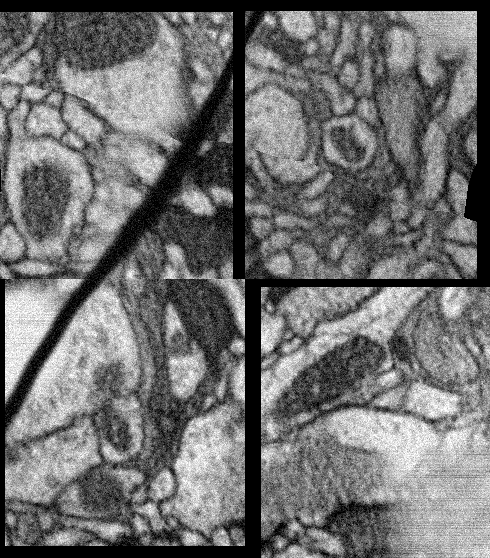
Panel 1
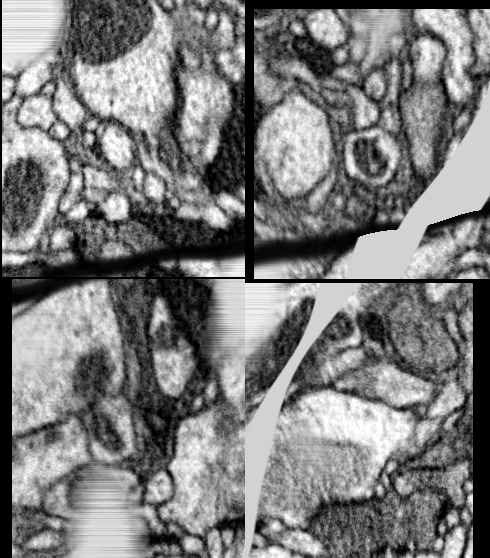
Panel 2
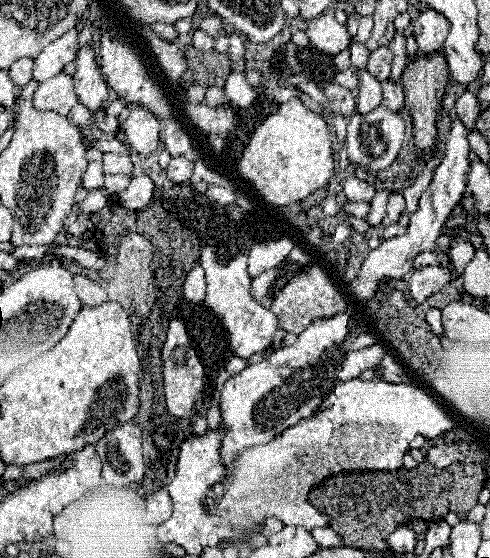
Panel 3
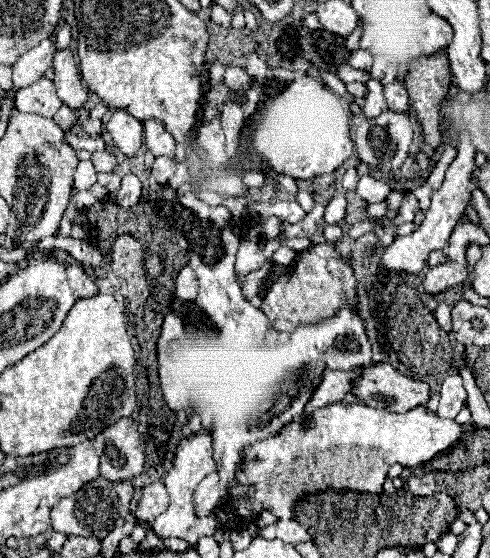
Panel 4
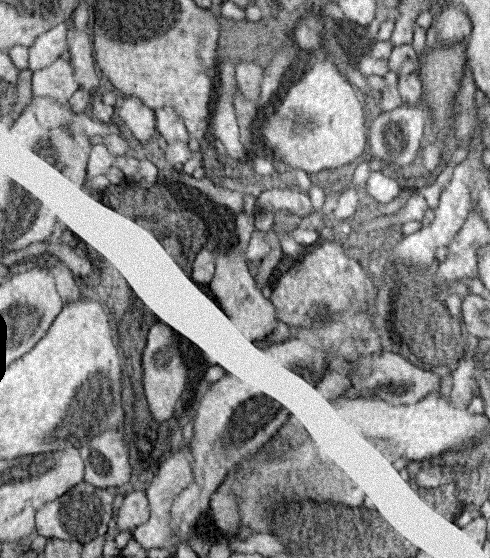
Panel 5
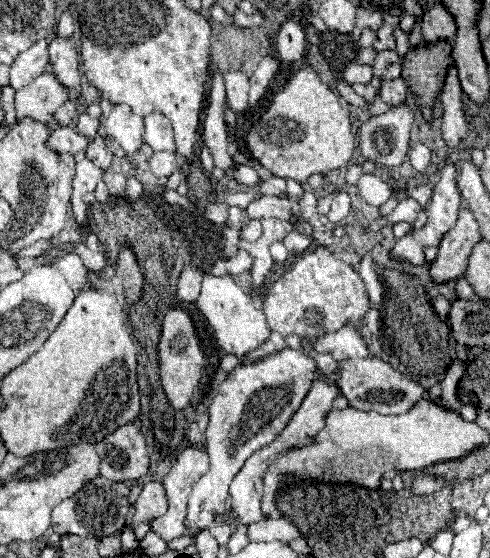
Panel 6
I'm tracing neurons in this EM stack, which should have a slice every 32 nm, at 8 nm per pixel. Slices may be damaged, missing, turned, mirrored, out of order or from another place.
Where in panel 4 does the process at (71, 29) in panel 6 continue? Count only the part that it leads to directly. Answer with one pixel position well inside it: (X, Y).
(64, 36)

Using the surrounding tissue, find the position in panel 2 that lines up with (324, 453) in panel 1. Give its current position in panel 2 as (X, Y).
(301, 447)

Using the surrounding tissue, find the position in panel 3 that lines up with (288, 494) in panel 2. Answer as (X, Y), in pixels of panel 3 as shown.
(290, 493)

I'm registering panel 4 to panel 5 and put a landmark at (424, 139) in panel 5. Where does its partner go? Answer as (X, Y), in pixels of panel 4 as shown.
(413, 141)

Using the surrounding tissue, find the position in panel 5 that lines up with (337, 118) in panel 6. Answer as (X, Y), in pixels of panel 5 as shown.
(352, 111)

